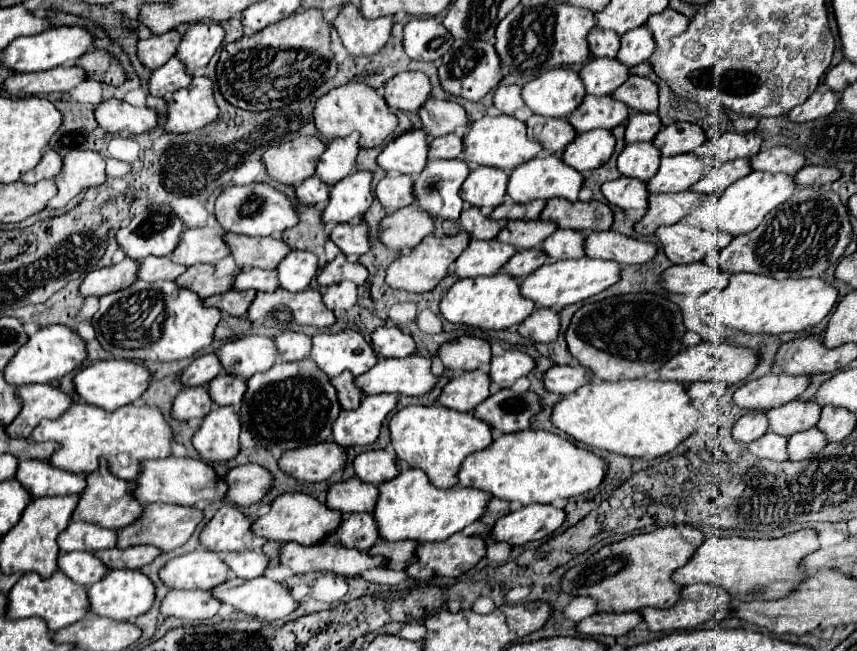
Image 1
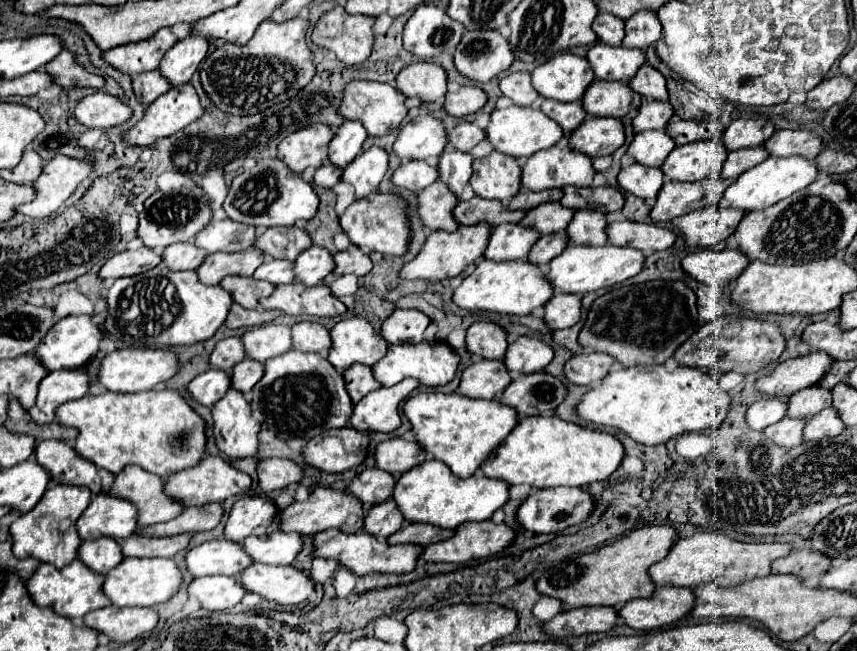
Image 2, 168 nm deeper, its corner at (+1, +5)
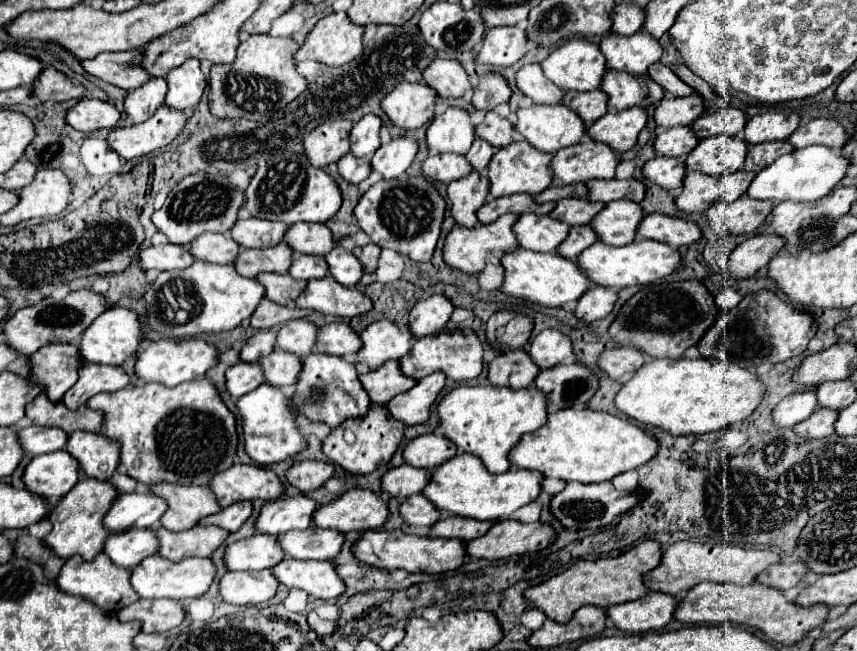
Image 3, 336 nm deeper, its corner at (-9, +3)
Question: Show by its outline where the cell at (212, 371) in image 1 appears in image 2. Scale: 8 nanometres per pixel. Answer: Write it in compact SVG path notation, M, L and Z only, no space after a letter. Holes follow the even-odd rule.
M227 337L227 339L219 341L215 345L213 353L209 355L211 367L225 369L225 371L231 371L231 367L243 359L245 359L245 347L243 347L241 337Z

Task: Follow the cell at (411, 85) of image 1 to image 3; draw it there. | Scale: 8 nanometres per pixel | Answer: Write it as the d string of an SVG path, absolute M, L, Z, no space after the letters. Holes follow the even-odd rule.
M435 59L427 69L423 69L423 83L435 89L443 99L463 97L463 93L471 89L461 63L451 59Z

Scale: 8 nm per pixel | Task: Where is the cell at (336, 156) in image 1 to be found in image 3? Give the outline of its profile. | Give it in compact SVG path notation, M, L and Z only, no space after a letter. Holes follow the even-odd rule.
M367 115L351 129L351 153L355 157L371 159L373 153L379 149L379 127L381 119L377 115Z

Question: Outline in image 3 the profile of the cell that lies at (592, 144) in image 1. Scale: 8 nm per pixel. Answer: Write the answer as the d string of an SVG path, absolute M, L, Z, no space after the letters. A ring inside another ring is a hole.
M631 107L619 113L603 115L587 129L587 135L593 141L609 145L617 153L623 153L635 147L637 135L645 127L645 123L647 123L645 111L641 107Z

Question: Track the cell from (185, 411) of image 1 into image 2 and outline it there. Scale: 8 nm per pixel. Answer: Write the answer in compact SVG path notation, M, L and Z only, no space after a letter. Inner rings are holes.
M209 369L195 377L189 385L191 397L201 405L215 405L231 389L231 373L221 369Z

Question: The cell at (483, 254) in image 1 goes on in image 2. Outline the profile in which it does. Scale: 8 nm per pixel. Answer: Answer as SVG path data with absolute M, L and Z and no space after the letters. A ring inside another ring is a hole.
M501 223L493 229L485 257L493 261L509 259L527 259L529 249L541 235L535 229L523 227L521 223Z

